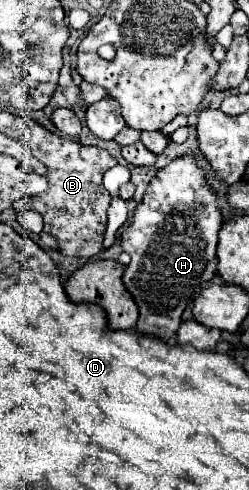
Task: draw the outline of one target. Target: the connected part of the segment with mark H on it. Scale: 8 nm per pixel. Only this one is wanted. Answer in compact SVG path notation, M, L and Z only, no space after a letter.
M192 155L172 161L152 177L142 203L138 203L134 211L134 221L122 233L122 249L132 257L124 271L124 285L134 295L140 309L136 331L156 335L164 341L170 341L176 335L182 311L192 301L200 285L206 285L216 275L216 245L220 227L222 217L216 205L216 193L208 187L204 171L194 163Z

